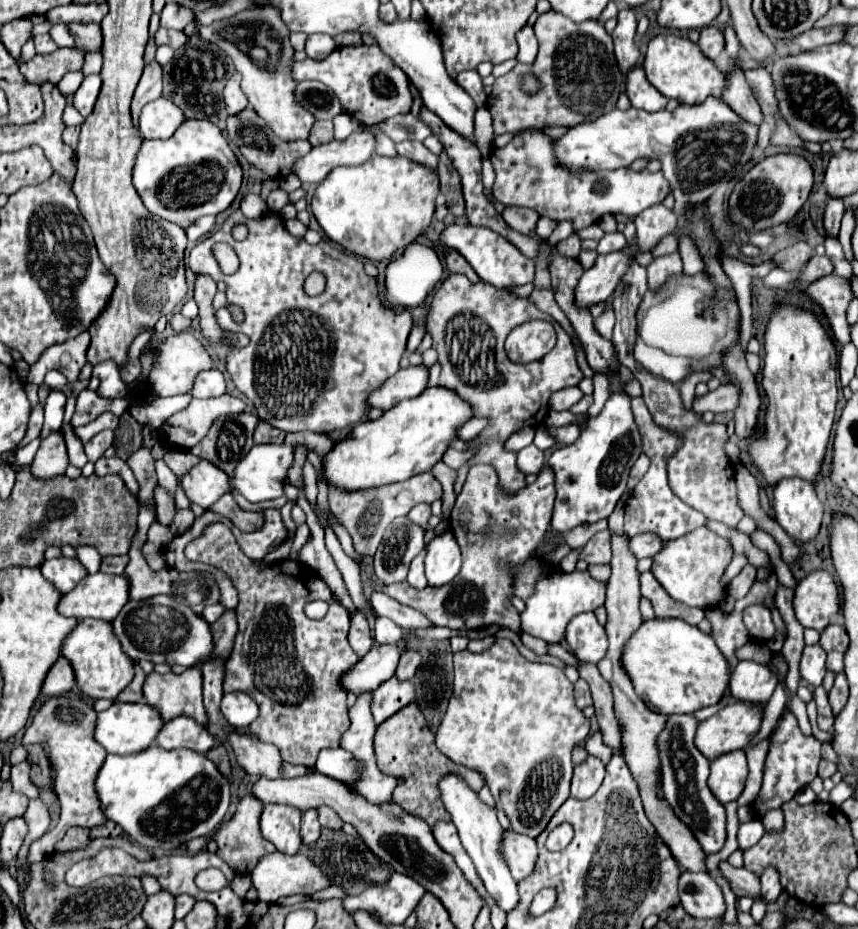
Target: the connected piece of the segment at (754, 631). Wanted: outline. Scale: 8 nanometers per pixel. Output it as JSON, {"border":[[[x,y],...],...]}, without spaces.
{"border":[[[750,605],[744,609],[744,625],[754,641],[768,641],[776,633],[772,613],[766,605]]]}

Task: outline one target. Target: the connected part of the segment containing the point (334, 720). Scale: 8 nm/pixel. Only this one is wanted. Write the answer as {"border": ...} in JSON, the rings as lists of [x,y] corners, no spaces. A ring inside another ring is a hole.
{"border":[[[222,525],[206,527],[204,535],[192,541],[186,547],[186,557],[190,561],[208,563],[220,571],[224,571],[234,589],[238,591],[238,605],[236,605],[236,619],[238,619],[238,633],[234,639],[234,649],[230,659],[226,661],[226,677],[224,677],[224,693],[242,691],[248,693],[260,707],[260,715],[256,723],[248,729],[248,733],[264,743],[274,743],[282,751],[282,759],[292,765],[314,767],[320,749],[334,749],[340,747],[342,733],[350,727],[350,717],[346,709],[346,691],[340,687],[340,675],[350,669],[358,661],[358,655],[348,643],[348,627],[350,627],[350,613],[336,605],[328,585],[318,579],[314,573],[292,561],[274,563],[272,567],[258,569],[256,561],[250,561],[234,541],[232,531]],[[310,601],[328,601],[330,609],[324,619],[308,619],[304,613],[304,605]]]}

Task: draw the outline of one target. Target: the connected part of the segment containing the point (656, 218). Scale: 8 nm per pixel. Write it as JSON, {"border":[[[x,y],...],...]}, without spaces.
{"border":[[[652,205],[650,209],[642,211],[636,219],[638,231],[638,245],[642,251],[650,251],[664,235],[670,235],[676,227],[676,217],[664,205]]]}

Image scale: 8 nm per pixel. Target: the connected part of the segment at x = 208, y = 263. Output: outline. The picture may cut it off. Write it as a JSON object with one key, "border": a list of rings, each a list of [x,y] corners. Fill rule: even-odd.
{"border":[[[240,209],[234,211],[218,231],[200,241],[190,251],[190,269],[194,273],[206,273],[216,282],[224,281],[226,301],[246,309],[246,321],[242,325],[232,321],[226,307],[216,311],[216,321],[222,331],[240,331],[250,337],[246,347],[230,349],[226,355],[226,371],[230,373],[240,393],[244,393],[256,407],[258,417],[272,427],[282,431],[332,433],[336,429],[356,425],[368,409],[368,391],[378,389],[398,371],[398,363],[406,351],[406,339],[412,329],[410,311],[404,309],[398,313],[380,301],[378,281],[364,273],[360,259],[338,251],[338,247],[334,247],[334,243],[328,239],[322,239],[316,245],[308,245],[304,239],[290,235],[284,227],[282,215],[276,211],[266,211],[260,219],[248,219]],[[236,223],[244,223],[250,229],[248,239],[232,239],[230,231]],[[216,241],[226,241],[234,247],[240,259],[240,269],[234,275],[224,275],[218,269],[218,263],[212,255],[212,245]],[[312,271],[320,271],[326,277],[326,289],[316,297],[304,293],[304,279]]]}

